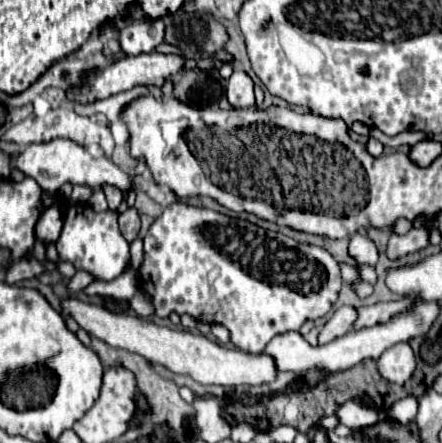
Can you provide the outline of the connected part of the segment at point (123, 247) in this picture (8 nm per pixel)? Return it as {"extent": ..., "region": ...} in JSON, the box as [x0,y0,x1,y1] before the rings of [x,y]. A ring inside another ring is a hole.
{"extent":[55,205,131,281],"region":[[[87,205],[67,207],[67,219],[55,247],[61,261],[71,263],[77,271],[87,271],[97,281],[113,281],[125,271],[131,259],[129,245],[117,227],[117,215],[111,211],[93,213]]]}

